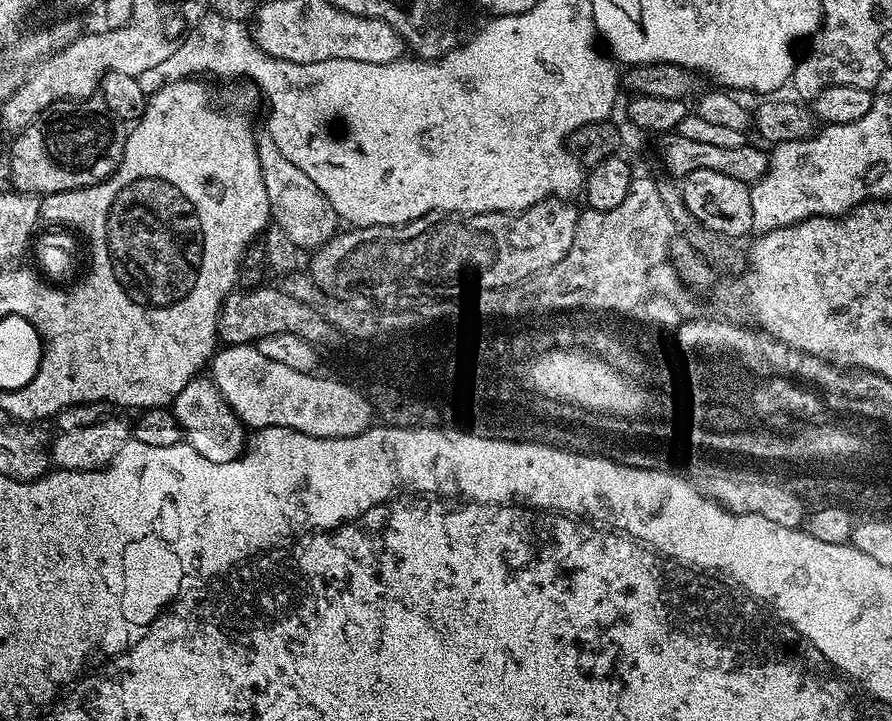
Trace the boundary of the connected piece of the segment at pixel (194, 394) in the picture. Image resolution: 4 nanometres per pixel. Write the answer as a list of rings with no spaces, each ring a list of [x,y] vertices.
[[[197,378],[172,399],[170,405],[172,414],[184,432],[184,440],[202,458],[215,464],[234,462],[246,451],[246,427],[243,421],[236,416],[234,409],[220,396],[219,390],[208,378]]]

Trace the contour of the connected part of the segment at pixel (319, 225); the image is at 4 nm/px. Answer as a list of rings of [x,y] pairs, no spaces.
[[[257,135],[256,149],[258,166],[262,166],[262,182],[266,182],[266,198],[270,198],[271,223],[282,229],[294,241],[294,246],[305,250],[314,250],[332,239],[338,231],[338,217],[326,194],[322,194],[308,175],[274,146],[268,135]]]

